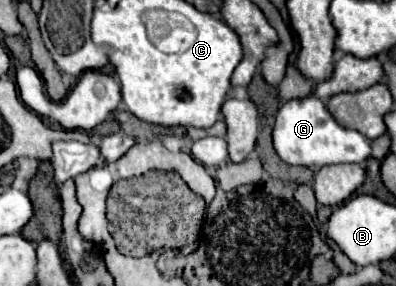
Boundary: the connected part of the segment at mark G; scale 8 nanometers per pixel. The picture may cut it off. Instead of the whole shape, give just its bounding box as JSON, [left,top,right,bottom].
[272,95,370,169]

